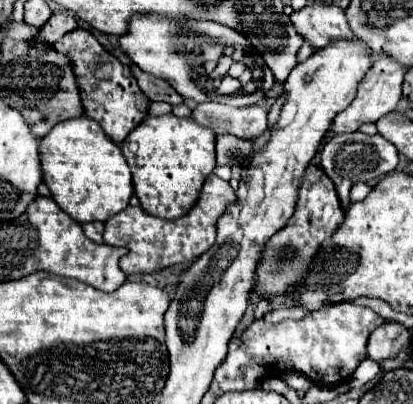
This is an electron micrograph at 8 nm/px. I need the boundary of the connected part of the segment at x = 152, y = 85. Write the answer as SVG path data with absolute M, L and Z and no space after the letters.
M131 64L131 72L133 72L133 76L137 78L139 88L147 94L149 100L163 100L163 102L169 102L171 106L183 102L183 98L181 98L165 80L155 78L155 76L139 70L137 64Z

